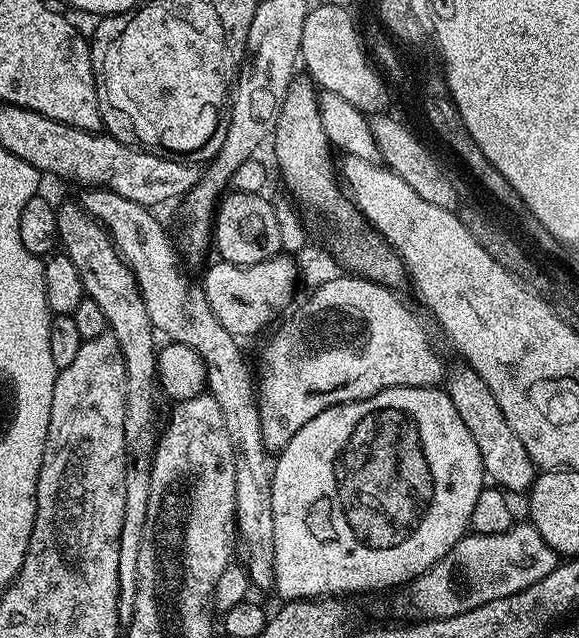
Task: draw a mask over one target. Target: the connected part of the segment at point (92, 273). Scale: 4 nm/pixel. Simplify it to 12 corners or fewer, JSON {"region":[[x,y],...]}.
{"region":[[56,208],[126,362],[126,514],[118,614],[131,621],[156,453],[157,337],[138,282],[103,224]]}

